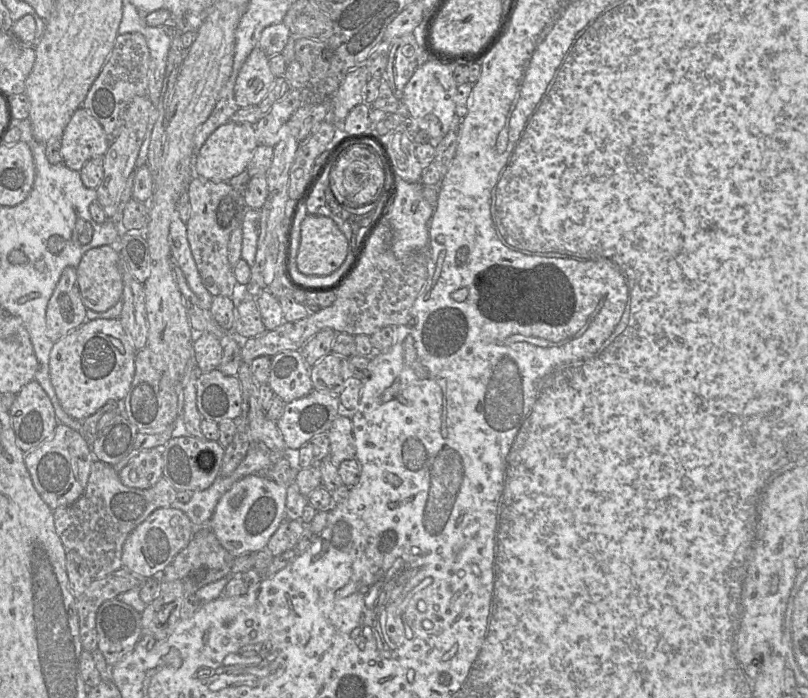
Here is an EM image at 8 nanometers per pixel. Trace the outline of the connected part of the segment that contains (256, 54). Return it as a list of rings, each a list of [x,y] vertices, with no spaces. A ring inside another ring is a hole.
[[[257,46],[255,47],[237,76],[234,94],[240,108],[257,106],[272,88],[276,76],[269,65],[269,57]]]

